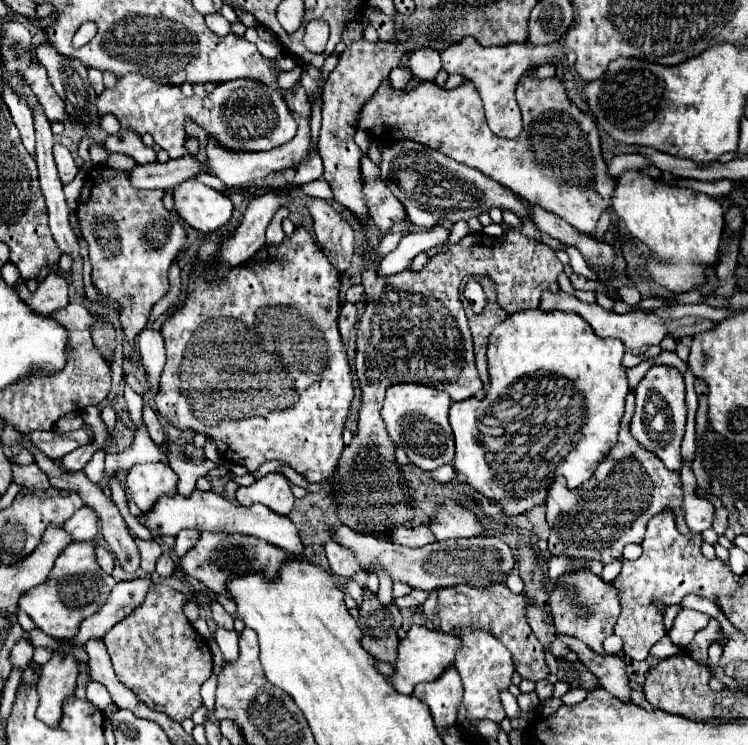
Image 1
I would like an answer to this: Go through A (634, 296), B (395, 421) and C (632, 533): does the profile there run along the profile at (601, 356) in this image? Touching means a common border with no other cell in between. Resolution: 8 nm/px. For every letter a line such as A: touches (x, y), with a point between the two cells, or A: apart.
A: apart
B: touches (452, 433)
C: touches (599, 462)

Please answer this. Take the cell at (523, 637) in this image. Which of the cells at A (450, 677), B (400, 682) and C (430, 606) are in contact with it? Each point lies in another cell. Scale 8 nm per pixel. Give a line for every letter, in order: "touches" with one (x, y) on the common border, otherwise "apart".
A: apart
B: touches (444, 631)
C: touches (437, 609)

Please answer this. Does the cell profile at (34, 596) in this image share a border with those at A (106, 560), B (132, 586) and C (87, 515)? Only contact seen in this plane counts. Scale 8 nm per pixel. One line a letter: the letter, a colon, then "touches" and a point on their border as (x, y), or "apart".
A: touches (98, 563)
B: touches (95, 612)
C: touches (82, 541)

